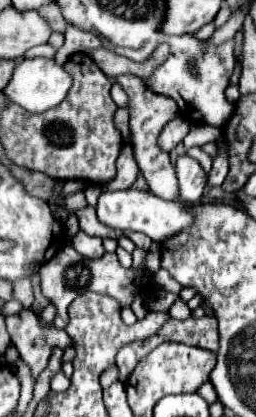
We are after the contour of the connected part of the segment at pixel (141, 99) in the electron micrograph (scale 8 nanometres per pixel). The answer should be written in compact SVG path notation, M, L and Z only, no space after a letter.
M121 74L121 76L115 78L115 82L127 92L127 96L131 100L131 140L133 140L133 150L135 150L137 166L139 166L143 178L147 180L149 190L155 196L163 198L163 200L177 200L179 188L177 188L177 176L175 176L173 164L169 162L169 154L163 152L157 146L157 136L163 130L163 126L169 120L179 116L179 108L177 108L175 100L151 92L147 88L147 84L139 76L133 76L133 74Z

